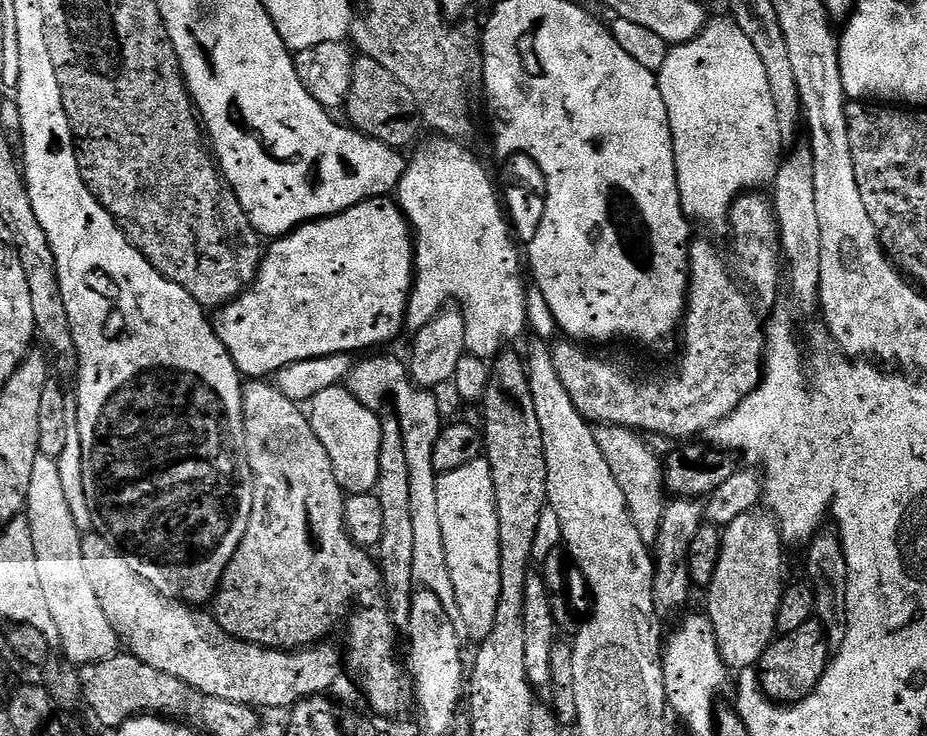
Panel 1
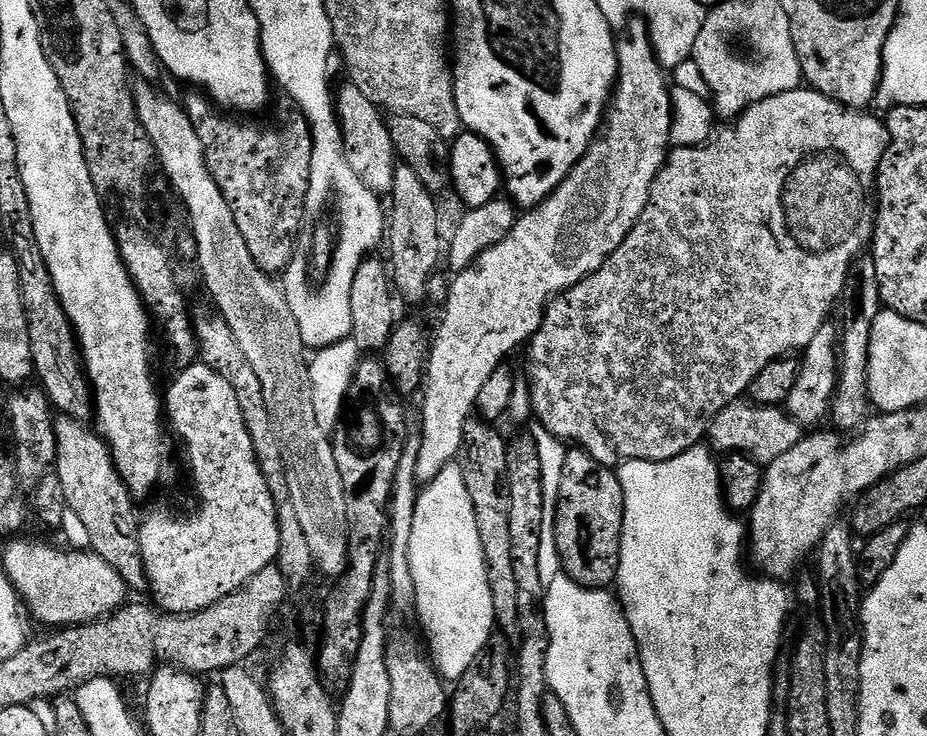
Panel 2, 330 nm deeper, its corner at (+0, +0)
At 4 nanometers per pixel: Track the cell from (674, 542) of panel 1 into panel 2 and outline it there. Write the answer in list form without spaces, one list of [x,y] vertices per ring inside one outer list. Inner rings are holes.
[[[741,398],[726,406],[716,415],[714,422],[710,422],[706,444],[713,453],[740,452],[743,456],[755,460],[757,464],[767,466],[782,458],[786,450],[794,450],[801,438],[802,425],[795,417],[788,415],[783,407],[753,404]]]

